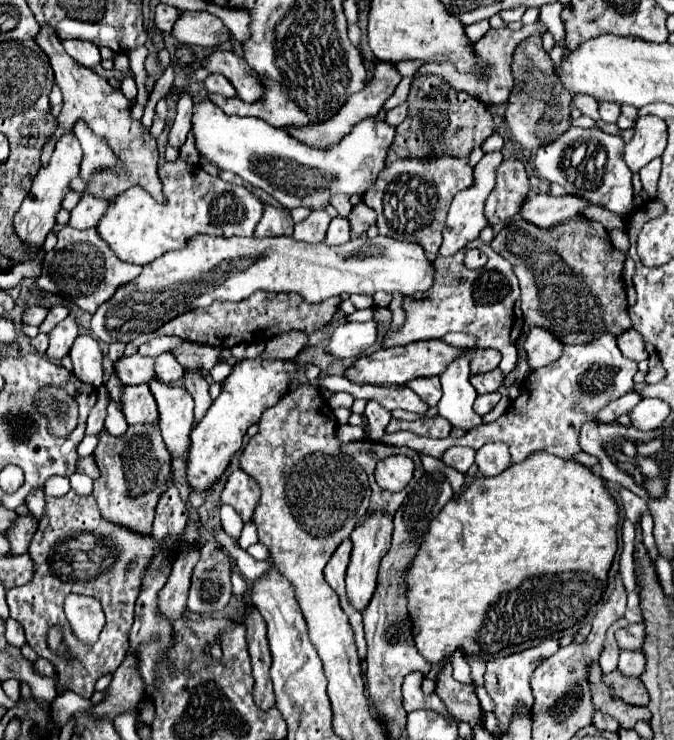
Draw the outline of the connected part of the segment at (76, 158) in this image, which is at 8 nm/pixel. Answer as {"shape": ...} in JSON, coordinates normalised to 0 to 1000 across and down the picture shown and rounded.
{"shape":[[[93,181],[93,189],[85,192],[82,205],[73,216],[73,222],[67,227],[58,230],[58,235],[49,241],[49,251],[40,262],[40,268],[34,270],[31,281],[22,289],[22,314],[28,316],[28,322],[43,332],[43,335],[58,335],[67,327],[70,314],[82,305],[82,295],[85,286],[93,281],[93,268],[96,262],[105,257],[105,243],[117,238],[117,224],[123,216],[123,200],[117,195],[117,189],[111,186],[111,181]]]}

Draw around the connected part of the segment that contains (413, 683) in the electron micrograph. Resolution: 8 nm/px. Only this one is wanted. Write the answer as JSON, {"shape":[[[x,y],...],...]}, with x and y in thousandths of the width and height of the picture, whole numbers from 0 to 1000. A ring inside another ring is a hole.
{"shape":[[[610,908],[610,911],[601,914],[601,922],[598,922],[598,957],[604,962],[622,959],[622,957],[645,959],[648,965],[660,968],[669,976],[672,968],[663,962],[660,951],[651,946],[651,941],[645,941],[645,938],[631,941],[625,935],[625,919],[628,919],[628,911],[625,908]]]}

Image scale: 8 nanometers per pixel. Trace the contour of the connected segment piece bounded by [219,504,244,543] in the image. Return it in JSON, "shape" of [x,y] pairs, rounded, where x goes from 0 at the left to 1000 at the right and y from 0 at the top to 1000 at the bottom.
{"shape":[[[331,681],[326,685],[325,699],[329,714],[347,730],[352,730],[353,734],[353,728],[362,711],[356,697],[349,692],[344,684]]]}

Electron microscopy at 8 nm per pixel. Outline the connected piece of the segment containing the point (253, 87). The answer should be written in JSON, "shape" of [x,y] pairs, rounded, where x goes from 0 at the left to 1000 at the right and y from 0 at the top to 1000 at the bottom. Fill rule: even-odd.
{"shape":[[[319,68],[301,84],[301,92],[310,97],[331,100],[346,114],[346,119],[352,122],[352,130],[364,138],[378,138],[390,127],[384,108],[369,97],[366,86],[361,86],[361,81],[355,76],[349,76],[346,70]]]}

